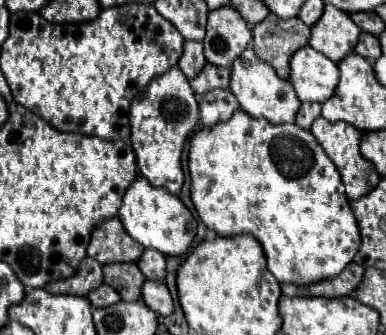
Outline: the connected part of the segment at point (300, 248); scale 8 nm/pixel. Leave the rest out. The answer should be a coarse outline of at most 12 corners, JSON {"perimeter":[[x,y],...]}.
{"perimeter":[[235,111],[189,139],[191,201],[279,283],[359,227],[311,131]]}

